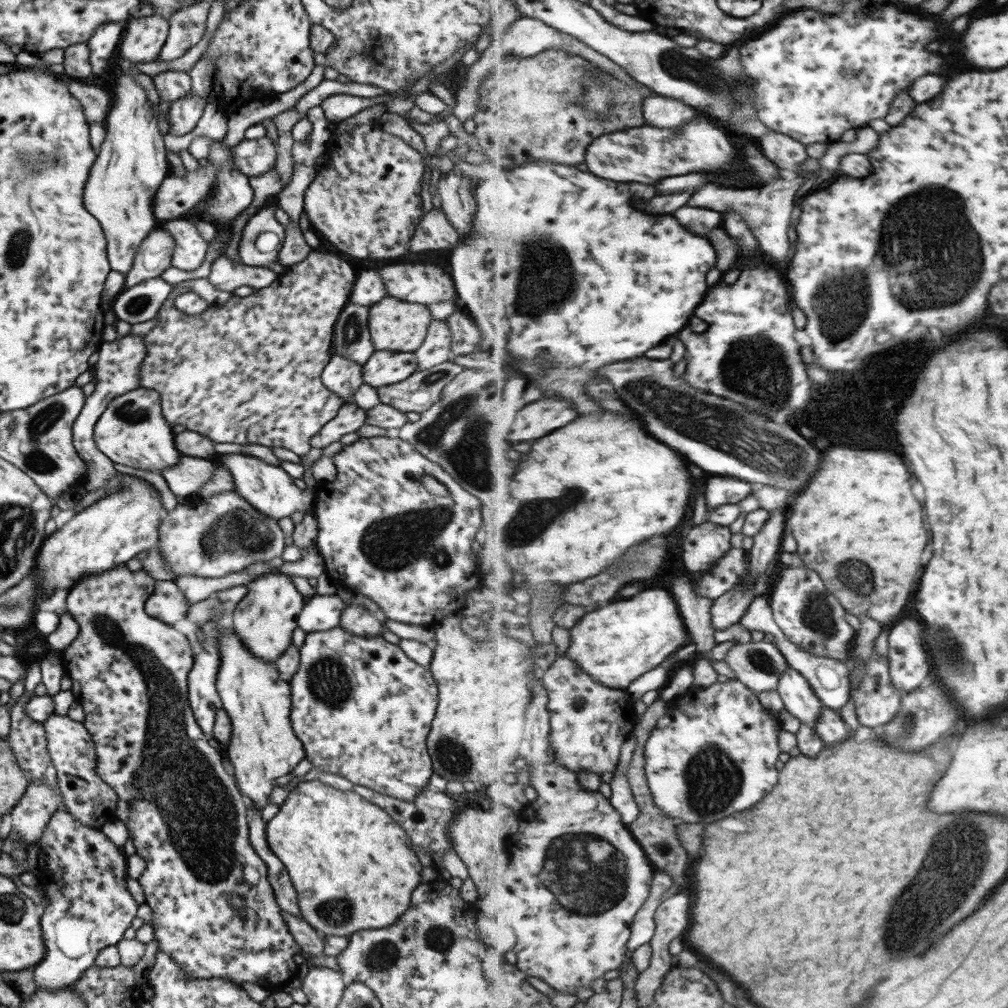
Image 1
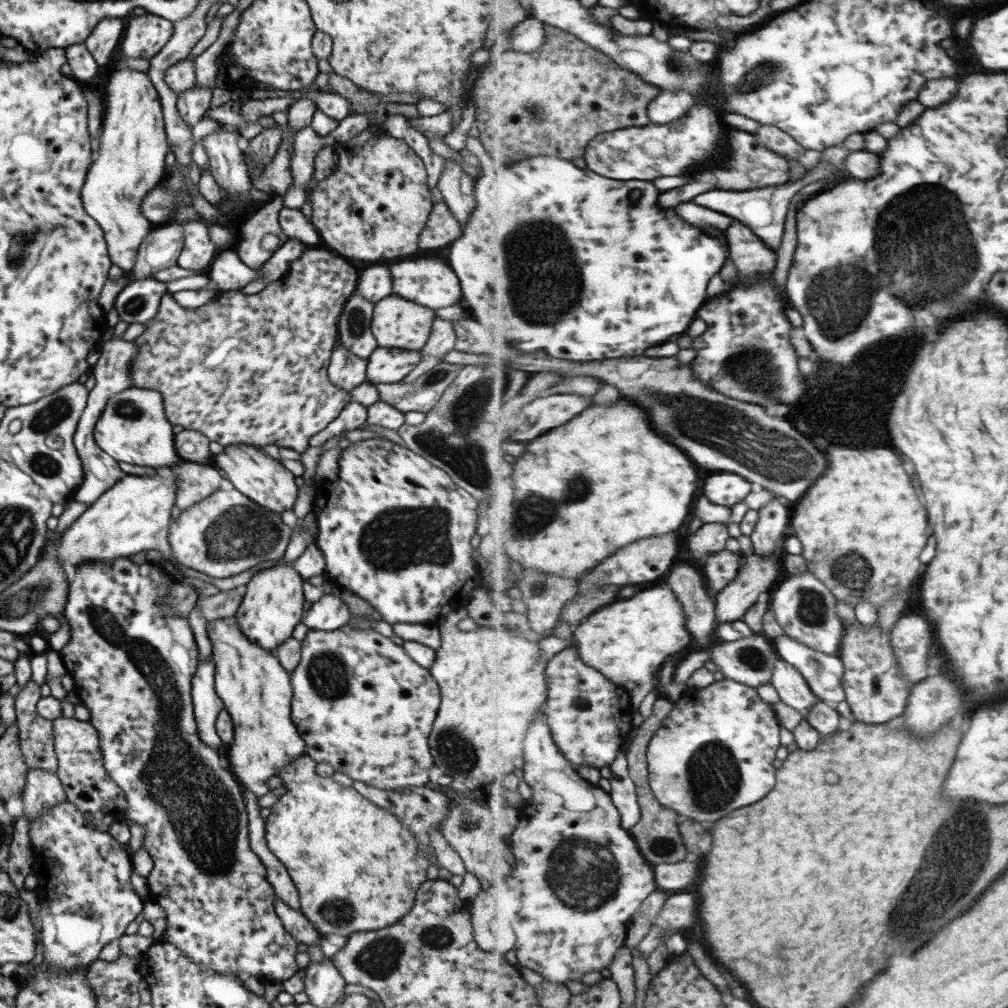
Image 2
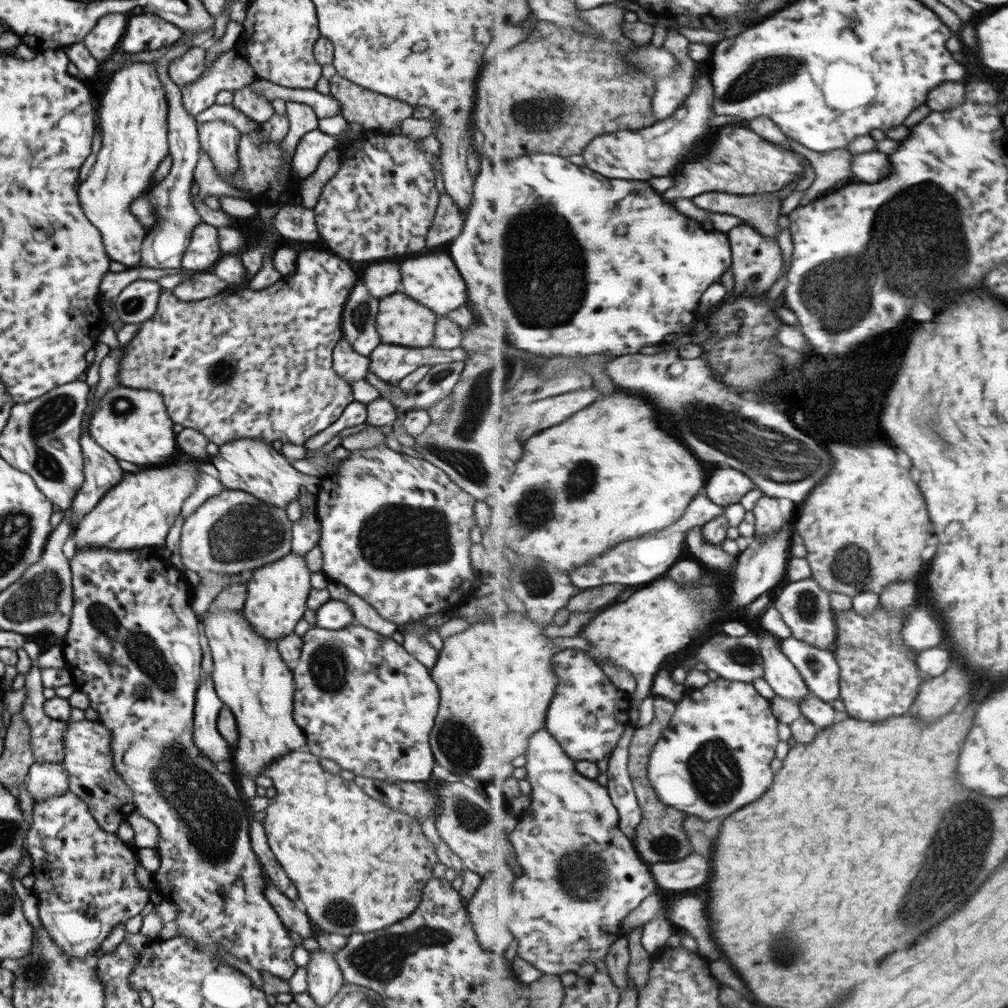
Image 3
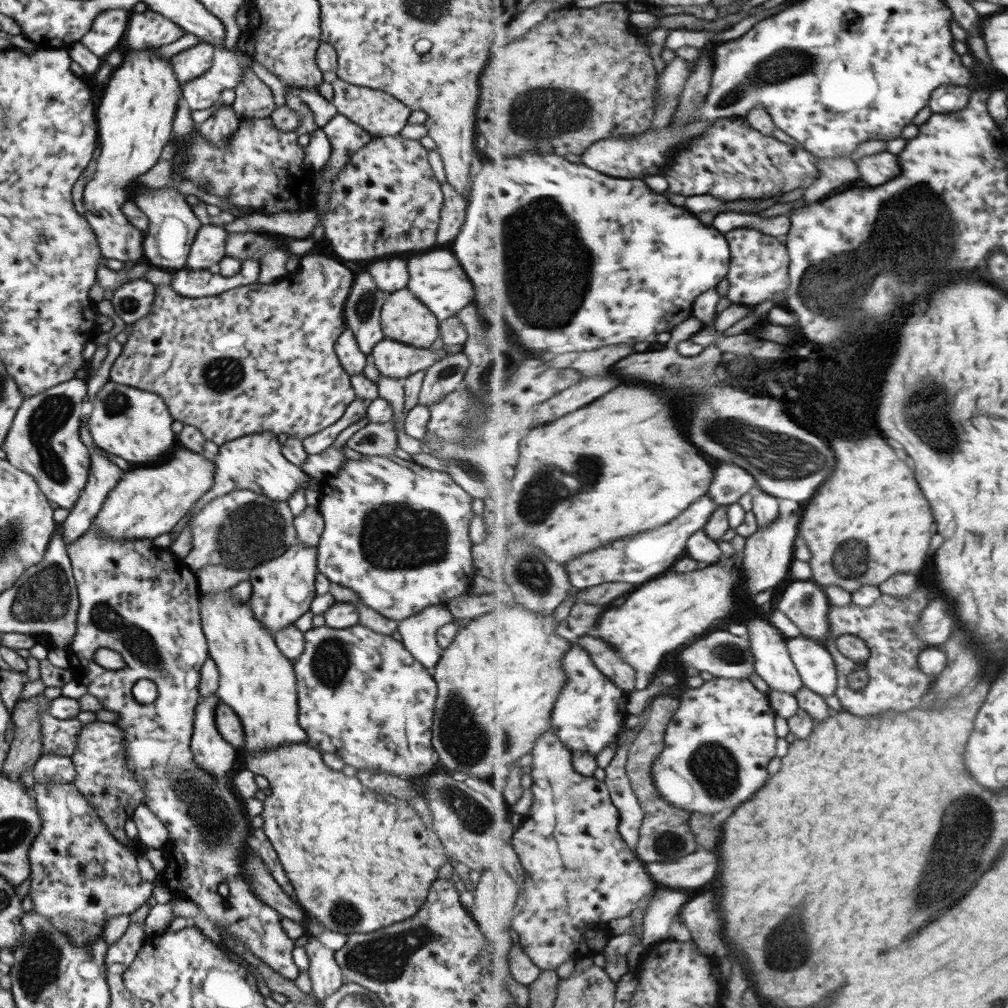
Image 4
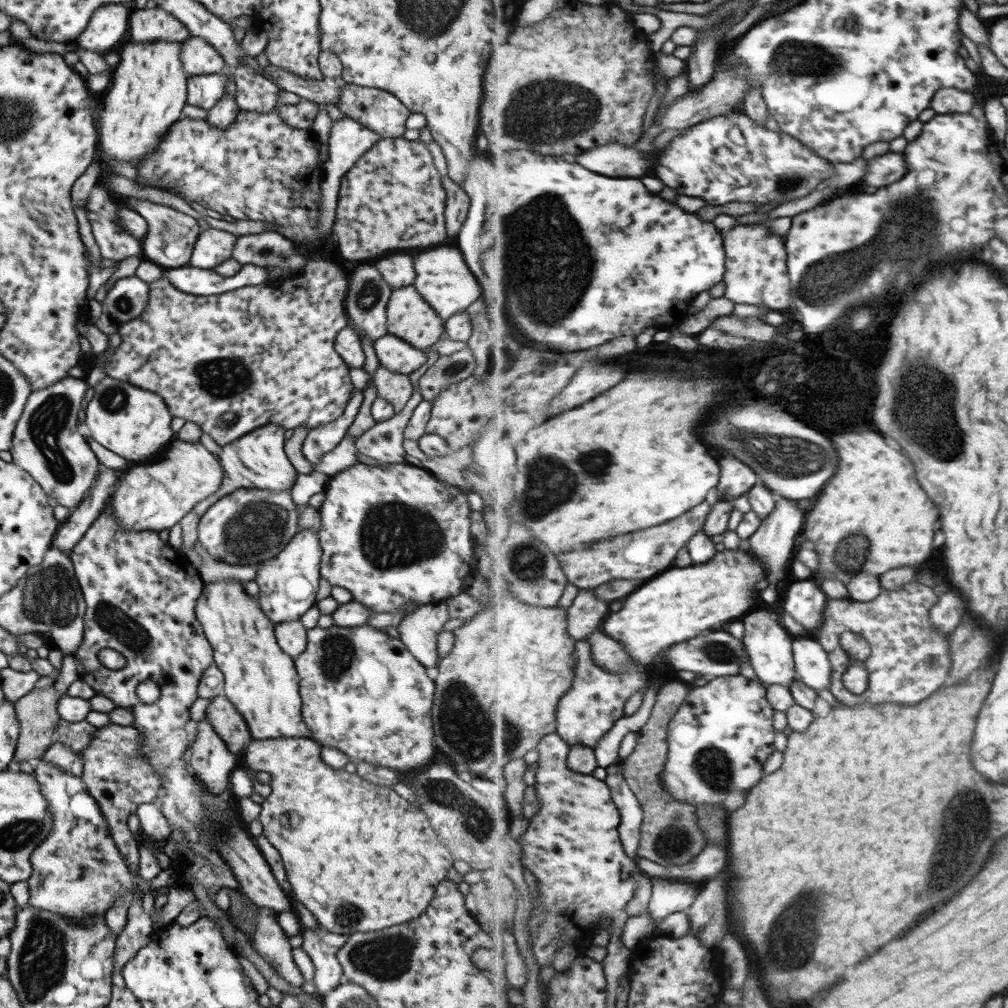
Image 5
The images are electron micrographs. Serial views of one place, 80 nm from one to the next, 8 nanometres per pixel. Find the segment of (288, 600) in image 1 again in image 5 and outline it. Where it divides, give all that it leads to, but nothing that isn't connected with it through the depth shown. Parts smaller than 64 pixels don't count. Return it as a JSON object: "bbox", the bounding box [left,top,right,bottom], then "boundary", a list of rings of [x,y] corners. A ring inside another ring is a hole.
{"bbox":[253,529,321,624],"boundary":[[[301,529],[288,544],[285,544],[281,552],[256,565],[253,582],[258,584],[259,590],[254,598],[259,610],[273,624],[298,620],[311,606],[315,605],[321,554],[317,540],[315,532],[305,532],[305,529]]]}

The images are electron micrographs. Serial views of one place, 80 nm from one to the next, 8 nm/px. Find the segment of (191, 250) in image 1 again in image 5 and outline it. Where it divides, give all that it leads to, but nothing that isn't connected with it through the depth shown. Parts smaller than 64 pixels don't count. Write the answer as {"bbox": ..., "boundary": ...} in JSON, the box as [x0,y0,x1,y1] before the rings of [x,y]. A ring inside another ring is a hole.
{"bbox":[187,227,237,270],"boundary":[[[210,227],[201,231],[193,245],[187,266],[212,270],[224,260],[231,258],[237,237],[236,234],[217,228]]]}

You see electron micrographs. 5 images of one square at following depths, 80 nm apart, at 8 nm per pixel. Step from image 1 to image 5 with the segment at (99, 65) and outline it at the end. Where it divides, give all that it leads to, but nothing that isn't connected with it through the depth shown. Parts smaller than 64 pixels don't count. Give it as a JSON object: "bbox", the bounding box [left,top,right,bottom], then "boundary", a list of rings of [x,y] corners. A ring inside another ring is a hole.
{"bbox":[75,4,131,56],"boundary":[[[121,4],[99,6],[91,13],[89,24],[77,36],[75,43],[80,48],[103,56],[126,34],[130,10],[131,7]]]}

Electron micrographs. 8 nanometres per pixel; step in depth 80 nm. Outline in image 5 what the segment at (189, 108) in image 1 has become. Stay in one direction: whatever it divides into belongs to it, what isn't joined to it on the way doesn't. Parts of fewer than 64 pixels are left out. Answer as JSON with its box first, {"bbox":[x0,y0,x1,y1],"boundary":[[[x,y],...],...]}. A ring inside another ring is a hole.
{"bbox":[186,71,231,110],"boundary":[[[231,71],[186,77],[186,102],[209,110],[225,93],[225,84]]]}

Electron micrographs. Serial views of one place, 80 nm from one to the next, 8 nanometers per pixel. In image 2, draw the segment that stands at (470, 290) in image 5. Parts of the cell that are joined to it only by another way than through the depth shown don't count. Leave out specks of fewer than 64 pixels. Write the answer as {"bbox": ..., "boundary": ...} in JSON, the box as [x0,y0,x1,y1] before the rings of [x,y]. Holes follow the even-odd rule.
{"bbox":[388,258,462,311],"boundary":[[[421,258],[421,260],[405,260],[399,264],[388,266],[389,274],[393,276],[392,294],[418,305],[430,308],[432,311],[447,308],[462,303],[460,284],[447,262],[439,258]]]}

